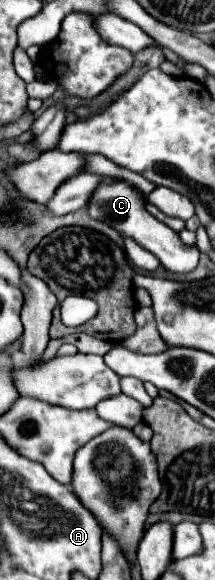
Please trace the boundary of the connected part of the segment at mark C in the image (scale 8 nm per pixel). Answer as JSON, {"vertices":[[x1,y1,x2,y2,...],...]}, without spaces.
{"vertices":[[105,179,93,191,93,195,87,203,87,213,89,213,89,217,113,227,121,237,129,237,129,239,137,241,141,247,149,249,161,261,161,265,165,269,175,271,175,273,189,273,191,269,195,269,199,263,199,249,185,247,178,233,147,213,145,203,147,203,145,195,139,189,135,189,131,183,127,183,123,179]]}

